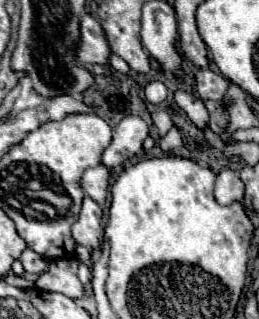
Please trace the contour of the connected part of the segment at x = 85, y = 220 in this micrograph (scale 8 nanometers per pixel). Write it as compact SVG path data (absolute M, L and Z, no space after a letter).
M83 199L83 207L79 211L79 219L71 227L71 235L75 243L85 245L87 249L99 247L99 237L103 235L103 225L101 225L101 207L93 199Z

